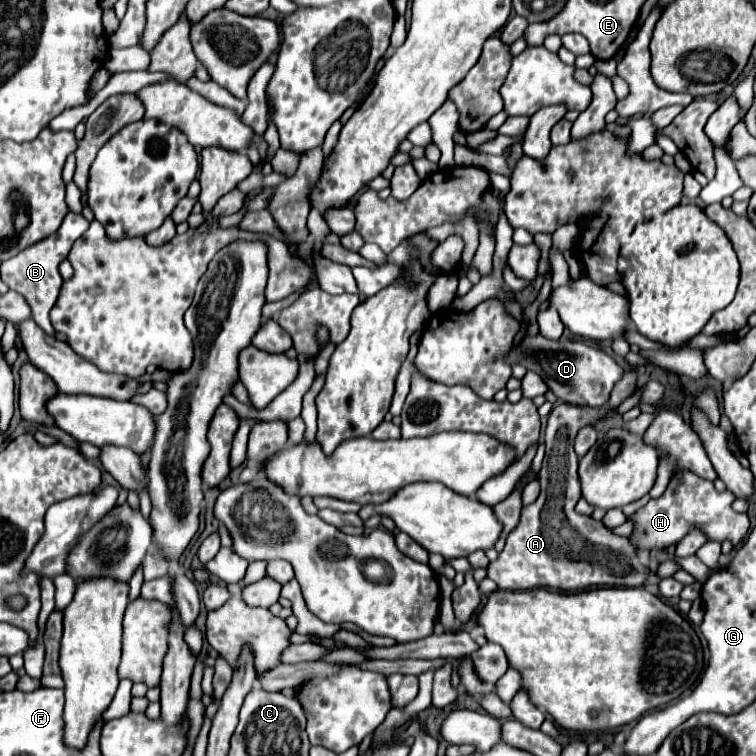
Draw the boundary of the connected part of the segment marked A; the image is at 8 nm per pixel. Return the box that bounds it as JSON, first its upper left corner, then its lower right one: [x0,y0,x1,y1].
[487,373,651,593]

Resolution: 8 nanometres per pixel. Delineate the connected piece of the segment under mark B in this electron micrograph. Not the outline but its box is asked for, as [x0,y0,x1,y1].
[1,213,89,333]

